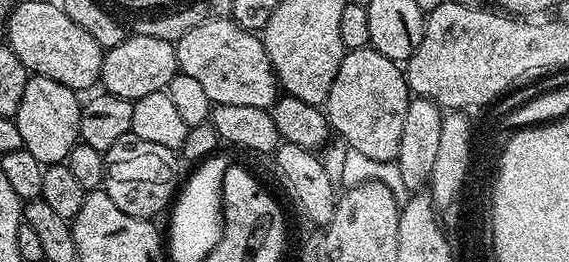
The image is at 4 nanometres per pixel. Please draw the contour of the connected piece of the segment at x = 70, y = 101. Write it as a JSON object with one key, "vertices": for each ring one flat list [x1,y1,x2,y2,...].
{"vertices":[[33,74,27,80,27,89,23,92,23,101,19,104,16,124,19,136,23,136,23,148,35,156,42,164,64,163,68,159,71,148,76,146,81,133,82,103,77,102,78,91,59,84,59,80,51,80,42,74]]}

